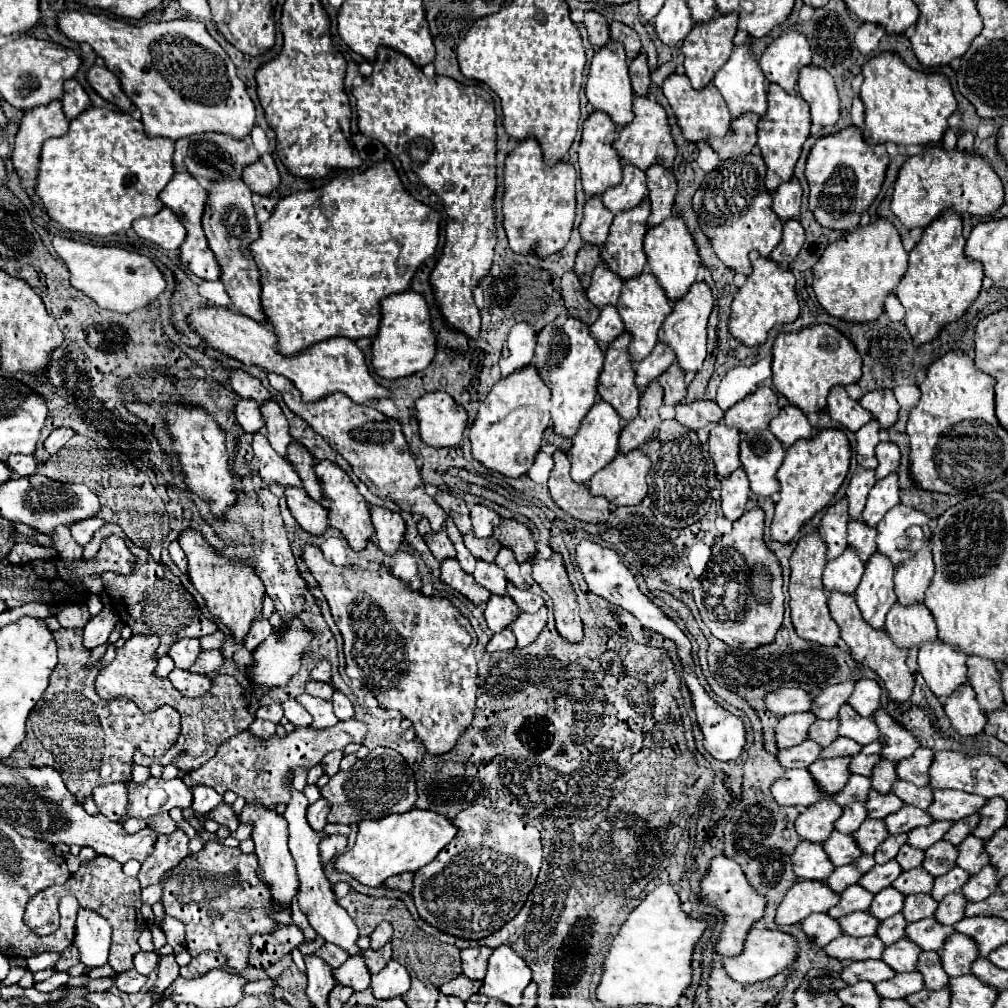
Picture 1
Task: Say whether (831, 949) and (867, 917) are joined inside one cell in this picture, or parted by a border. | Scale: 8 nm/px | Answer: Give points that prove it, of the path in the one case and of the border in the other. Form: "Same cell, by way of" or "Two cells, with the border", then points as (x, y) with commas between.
Two cells, with the border (844, 933), (848, 934), (849, 936), (856, 937), (877, 935)

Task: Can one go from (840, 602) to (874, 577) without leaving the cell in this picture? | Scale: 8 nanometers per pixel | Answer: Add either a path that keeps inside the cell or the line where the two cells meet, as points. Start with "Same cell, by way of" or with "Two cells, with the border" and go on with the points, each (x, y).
Two cells, with the border (854, 594), (857, 604), (859, 605), (859, 610), (861, 610), (862, 617), (869, 624), (871, 624), (873, 628), (884, 629)

